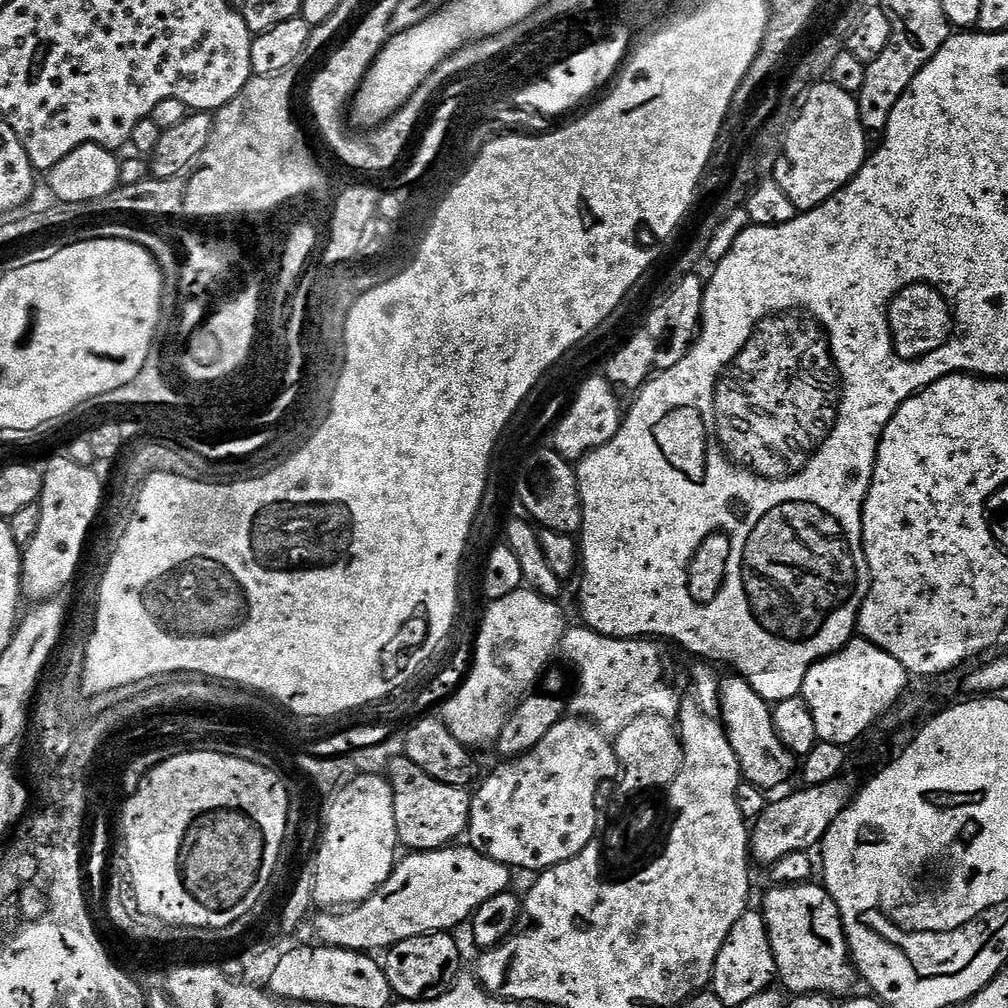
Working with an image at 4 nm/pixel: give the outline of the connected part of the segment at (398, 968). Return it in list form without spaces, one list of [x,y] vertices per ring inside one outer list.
[[[428,932],[424,936],[406,938],[395,944],[393,948],[387,949],[385,956],[388,957],[382,960],[382,967],[393,993],[400,1000],[433,1000],[446,994],[448,989],[456,983],[456,977],[461,975],[462,968],[460,968],[460,948],[452,936],[455,935],[448,932]]]

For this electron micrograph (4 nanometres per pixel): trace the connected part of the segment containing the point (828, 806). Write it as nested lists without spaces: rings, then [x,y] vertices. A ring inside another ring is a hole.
[[[847,779],[831,780],[825,784],[814,784],[801,787],[801,792],[792,792],[789,796],[784,796],[781,800],[772,800],[759,817],[754,820],[750,828],[750,856],[765,866],[771,866],[788,854],[795,852],[808,852],[815,849],[824,839],[824,835],[830,830],[830,826],[840,817],[845,808],[854,799],[854,788],[847,784]]]

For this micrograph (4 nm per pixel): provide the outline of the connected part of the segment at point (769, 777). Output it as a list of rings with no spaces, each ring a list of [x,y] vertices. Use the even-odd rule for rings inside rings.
[[[728,674],[720,680],[720,699],[718,701],[718,720],[722,725],[730,746],[738,758],[741,777],[747,783],[761,790],[780,788],[798,768],[797,757],[792,755],[778,738],[772,721],[772,708],[762,699],[741,676]]]

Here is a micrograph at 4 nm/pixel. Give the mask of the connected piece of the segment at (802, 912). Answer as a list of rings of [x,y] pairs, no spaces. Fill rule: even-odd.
[[[816,882],[785,884],[769,889],[764,896],[762,911],[770,946],[774,950],[779,983],[784,983],[792,994],[843,997],[851,993],[851,988],[858,984],[858,973],[850,959],[840,911],[828,889]]]

